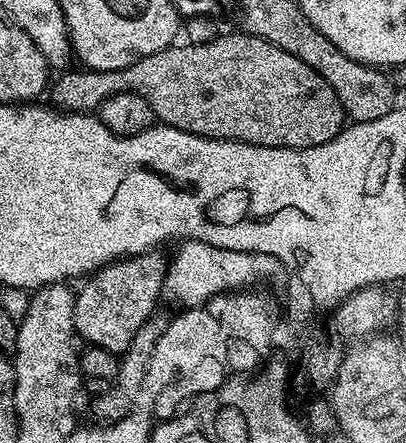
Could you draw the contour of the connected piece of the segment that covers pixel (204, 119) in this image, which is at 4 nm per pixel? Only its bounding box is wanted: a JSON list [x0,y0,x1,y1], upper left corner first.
[53,30,348,148]

